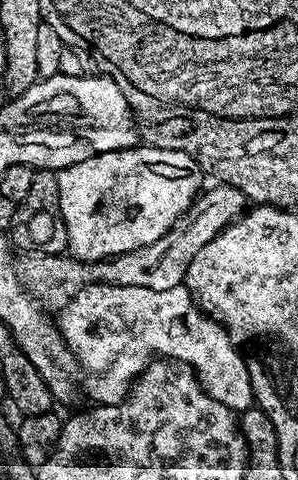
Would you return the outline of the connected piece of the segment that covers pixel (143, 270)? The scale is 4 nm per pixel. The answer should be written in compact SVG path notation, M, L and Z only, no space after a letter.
M218 183L213 187L215 189L208 190L209 188L207 188L205 192L195 200L194 204L186 210L182 220L171 227L163 237L156 239L156 243L148 243L148 247L140 247L136 251L120 253L108 261L84 262L79 261L78 258L73 255L57 257L56 254L50 253L54 251L26 251L30 253L22 254L19 252L16 257L16 268L21 280L24 282L26 288L30 290L31 294L33 294L37 300L41 301L43 306L50 311L61 311L65 305L72 303L72 299L76 299L76 295L80 295L80 291L84 291L87 285L152 287L152 291L168 291L172 287L182 285L183 282L185 282L186 272L188 272L190 264L196 259L196 255L200 252L200 247L204 247L204 243L211 241L220 230L228 228L237 217L242 216L248 205L246 196L238 189L234 189L225 183Z

